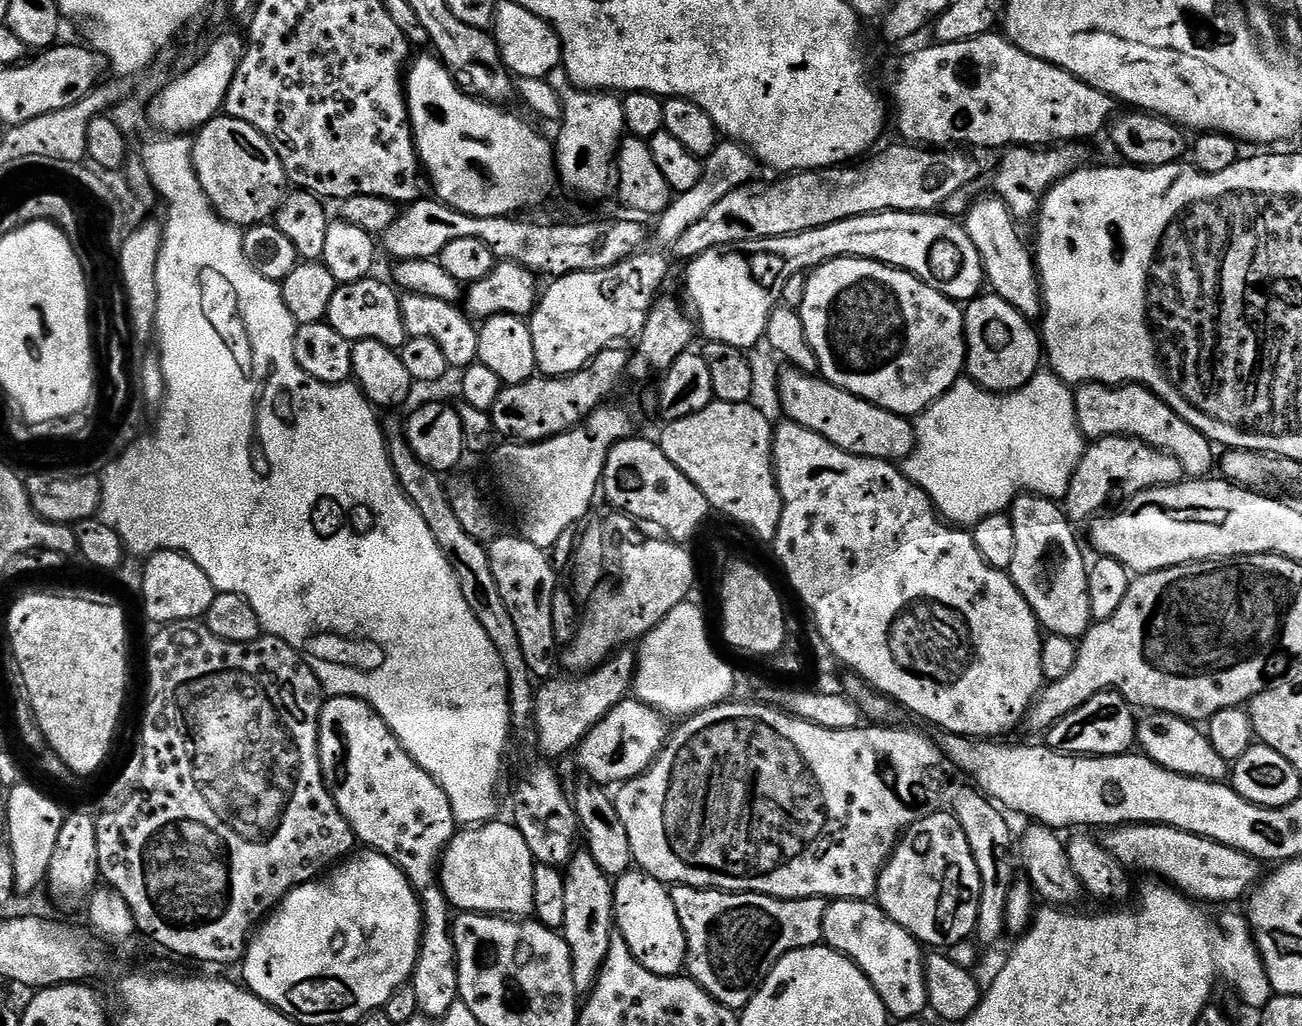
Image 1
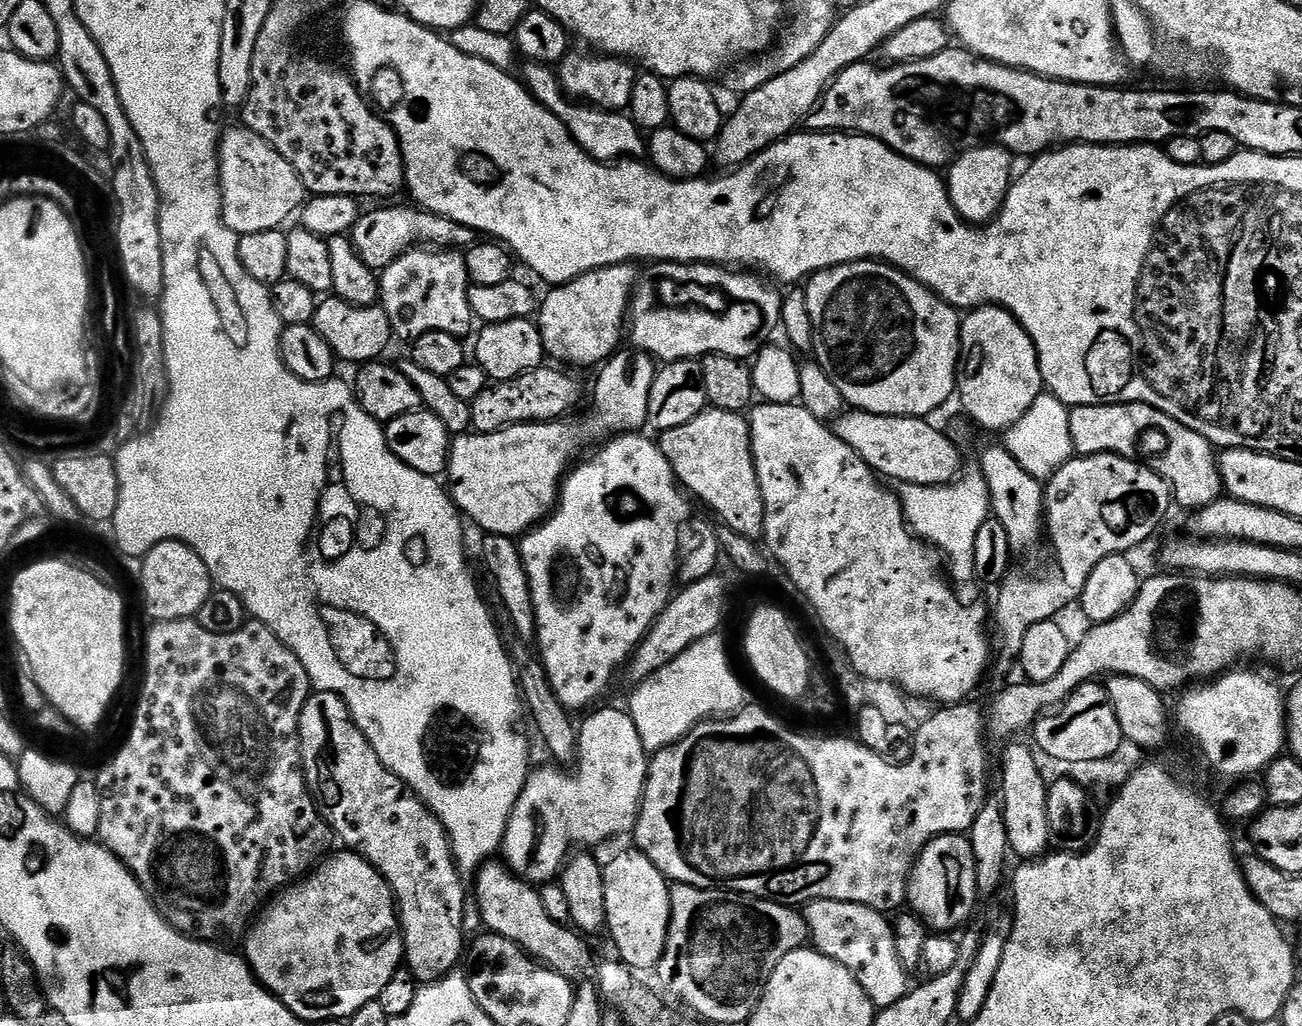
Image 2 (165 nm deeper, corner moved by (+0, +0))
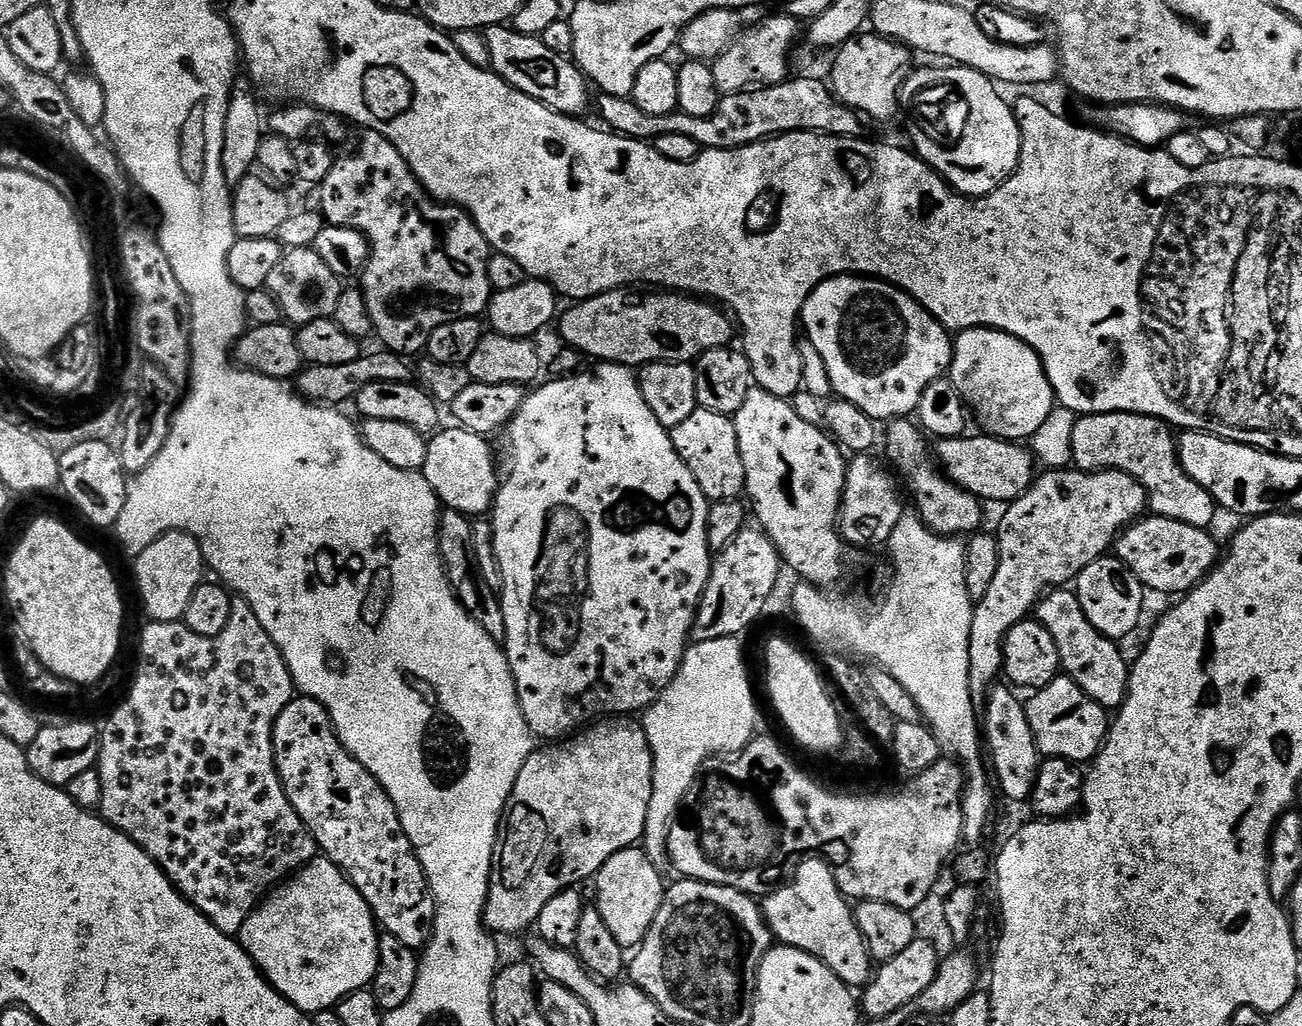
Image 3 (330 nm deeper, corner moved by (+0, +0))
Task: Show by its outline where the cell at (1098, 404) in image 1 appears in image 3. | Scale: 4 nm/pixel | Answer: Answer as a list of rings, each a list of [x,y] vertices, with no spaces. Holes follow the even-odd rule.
[[[1107,412],[1106,414],[1094,414],[1093,416],[1081,415],[1077,419],[1074,426],[1074,438],[1072,439],[1072,464],[1082,472],[1125,472],[1130,474],[1139,482],[1146,491],[1148,491],[1148,508],[1155,515],[1162,518],[1170,518],[1174,522],[1186,522],[1186,526],[1194,526],[1195,528],[1211,529],[1212,523],[1216,520],[1216,512],[1218,513],[1218,505],[1214,497],[1206,491],[1202,486],[1198,486],[1198,482],[1194,482],[1194,478],[1190,478],[1190,474],[1186,474],[1186,470],[1180,464],[1180,454],[1178,451],[1178,440],[1174,435],[1173,429],[1165,424],[1163,420],[1147,416],[1146,414],[1138,414],[1137,412]]]

